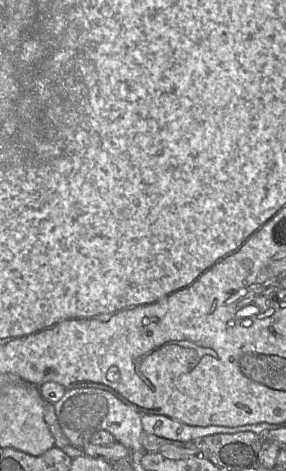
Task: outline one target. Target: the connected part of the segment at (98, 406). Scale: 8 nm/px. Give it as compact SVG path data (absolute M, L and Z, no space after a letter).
M92 387L67 389L63 397L53 404L53 409L64 435L75 449L83 449L94 432L104 430L131 453L144 450L141 414L109 391Z

